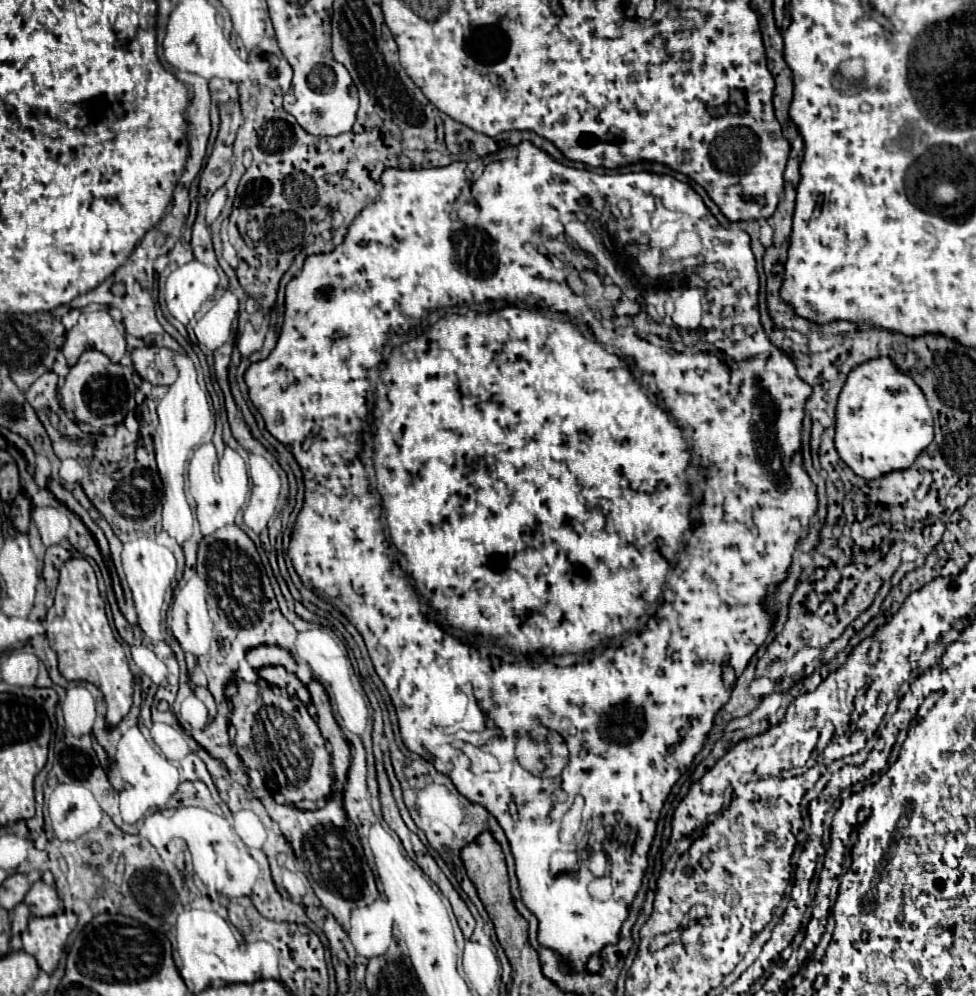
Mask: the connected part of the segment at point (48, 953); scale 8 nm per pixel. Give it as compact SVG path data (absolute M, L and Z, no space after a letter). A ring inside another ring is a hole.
M68 911L49 917L31 917L27 931L21 935L23 951L33 955L47 975L57 969L69 933L75 928L77 920L77 916Z

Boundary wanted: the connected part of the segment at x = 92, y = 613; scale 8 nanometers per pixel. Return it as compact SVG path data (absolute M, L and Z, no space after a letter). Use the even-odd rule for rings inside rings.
M71 559L61 567L55 603L47 611L47 639L59 657L59 673L67 681L87 681L99 687L107 703L107 727L115 727L131 709L133 673L123 645L115 639L101 599L95 571L85 559Z

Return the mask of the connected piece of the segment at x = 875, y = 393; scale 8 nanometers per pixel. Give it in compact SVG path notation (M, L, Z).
M889 357L869 359L853 367L837 403L835 447L859 477L879 479L891 471L909 469L931 441L933 415L923 391L909 375L895 369Z

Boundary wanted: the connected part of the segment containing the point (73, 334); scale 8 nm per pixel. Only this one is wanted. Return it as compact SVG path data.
M83 311L77 325L67 333L67 341L61 351L67 365L73 367L73 363L77 363L81 353L87 349L101 351L113 363L119 363L119 359L127 353L125 335L119 331L107 311Z

